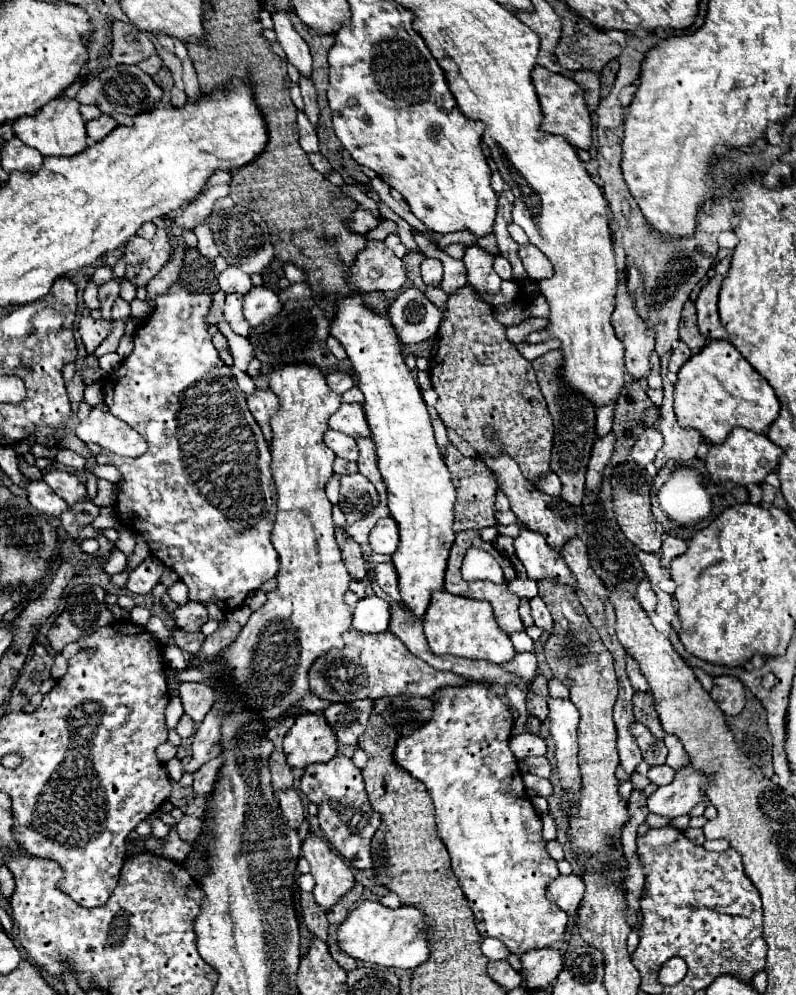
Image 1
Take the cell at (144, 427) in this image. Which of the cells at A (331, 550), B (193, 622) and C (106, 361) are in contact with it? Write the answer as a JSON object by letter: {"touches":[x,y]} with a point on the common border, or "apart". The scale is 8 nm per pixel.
{"A":{"touches":[275,511]},"B":{"touches":[196,601]},"C":{"touches":[114,368]}}

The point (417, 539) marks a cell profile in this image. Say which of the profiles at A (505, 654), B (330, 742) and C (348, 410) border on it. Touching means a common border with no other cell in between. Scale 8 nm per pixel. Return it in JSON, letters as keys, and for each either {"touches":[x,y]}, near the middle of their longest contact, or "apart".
{"A":{"touches":[430,600]},"B":"apart","C":{"touches":[366,419]}}

